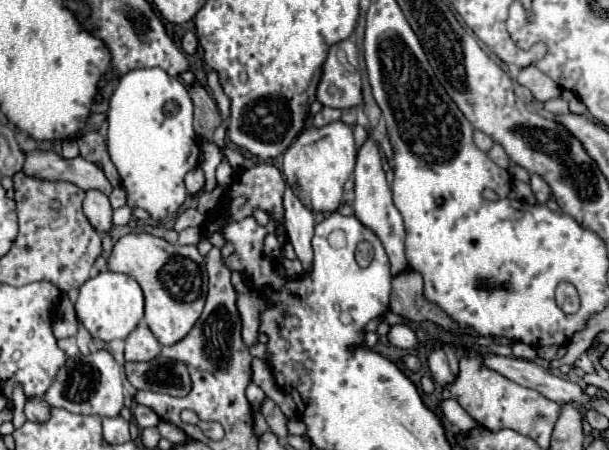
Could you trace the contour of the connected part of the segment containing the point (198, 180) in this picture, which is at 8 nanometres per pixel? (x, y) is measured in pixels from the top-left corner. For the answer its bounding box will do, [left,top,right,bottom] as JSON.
[185,167,205,193]

